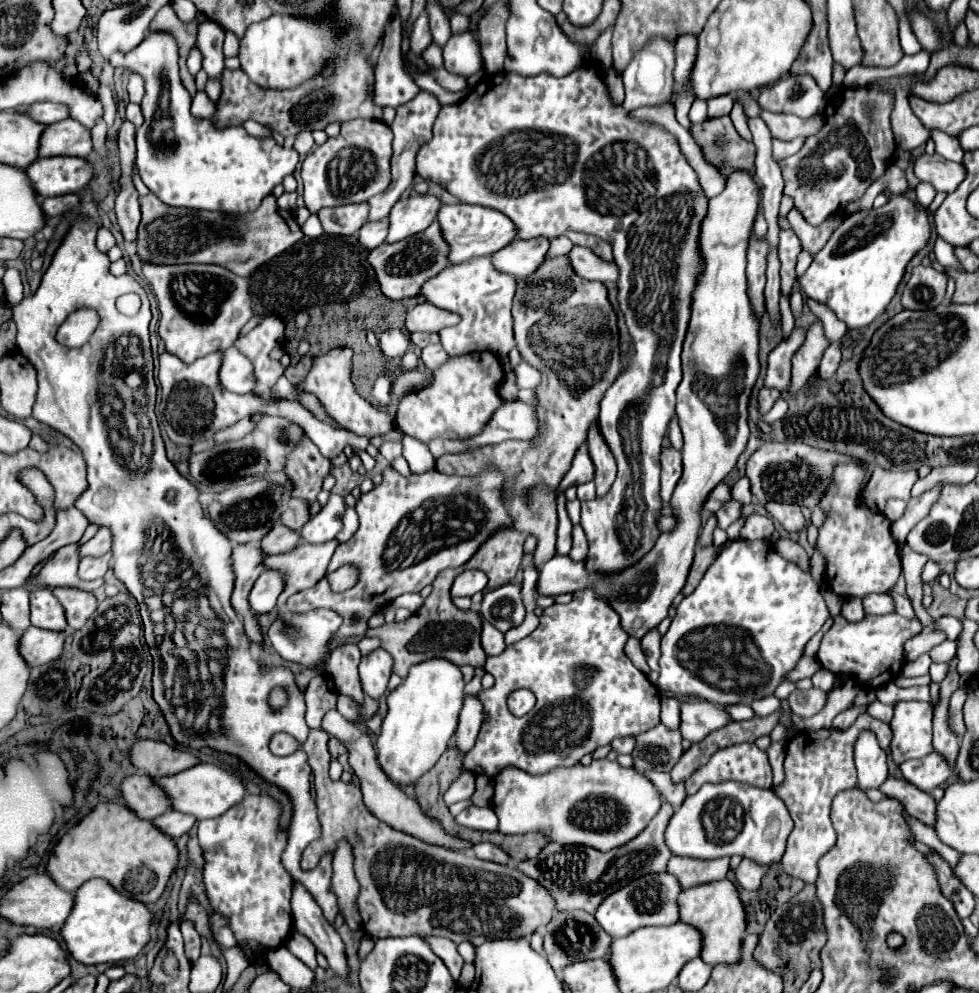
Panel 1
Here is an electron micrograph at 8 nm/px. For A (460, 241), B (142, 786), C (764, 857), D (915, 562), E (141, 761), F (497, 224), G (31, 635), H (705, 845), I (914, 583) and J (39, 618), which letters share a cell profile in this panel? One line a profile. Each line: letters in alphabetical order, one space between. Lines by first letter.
A F
B
C H
D I
E
G
J

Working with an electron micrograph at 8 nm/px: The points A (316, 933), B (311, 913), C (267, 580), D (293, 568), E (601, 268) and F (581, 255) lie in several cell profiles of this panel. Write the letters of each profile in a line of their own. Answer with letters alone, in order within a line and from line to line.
A B
C
D
E F

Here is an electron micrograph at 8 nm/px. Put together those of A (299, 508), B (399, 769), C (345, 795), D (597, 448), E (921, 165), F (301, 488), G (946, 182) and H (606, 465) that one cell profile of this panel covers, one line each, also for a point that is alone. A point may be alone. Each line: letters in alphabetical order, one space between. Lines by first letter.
A
B
C
D H
E G
F

